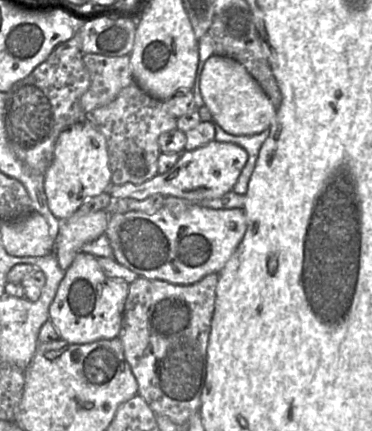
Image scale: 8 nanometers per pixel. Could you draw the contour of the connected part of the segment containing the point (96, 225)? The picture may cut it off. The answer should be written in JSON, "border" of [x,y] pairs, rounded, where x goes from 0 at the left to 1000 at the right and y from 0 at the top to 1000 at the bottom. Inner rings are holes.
{"border":[[[212,485],[161,517],[148,561],[159,617],[177,626],[218,575],[282,543],[293,499],[282,487],[220,494]]]}

